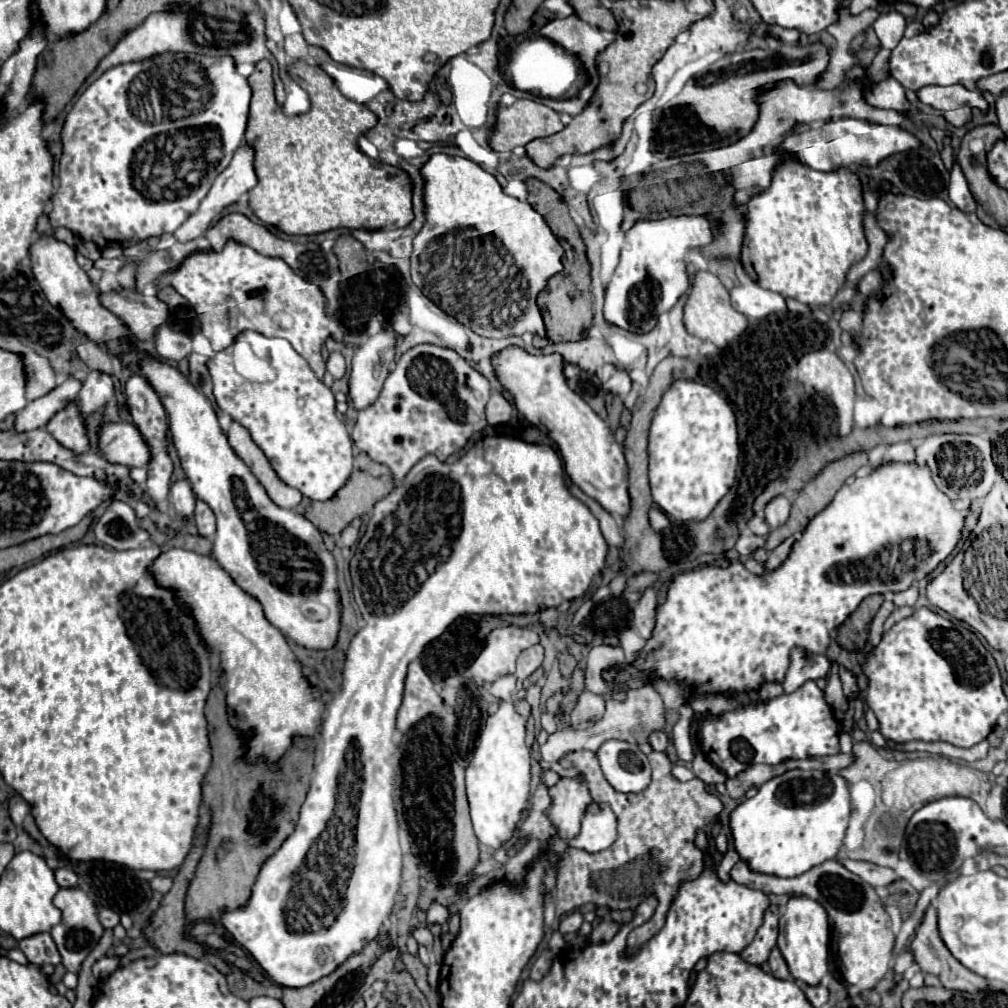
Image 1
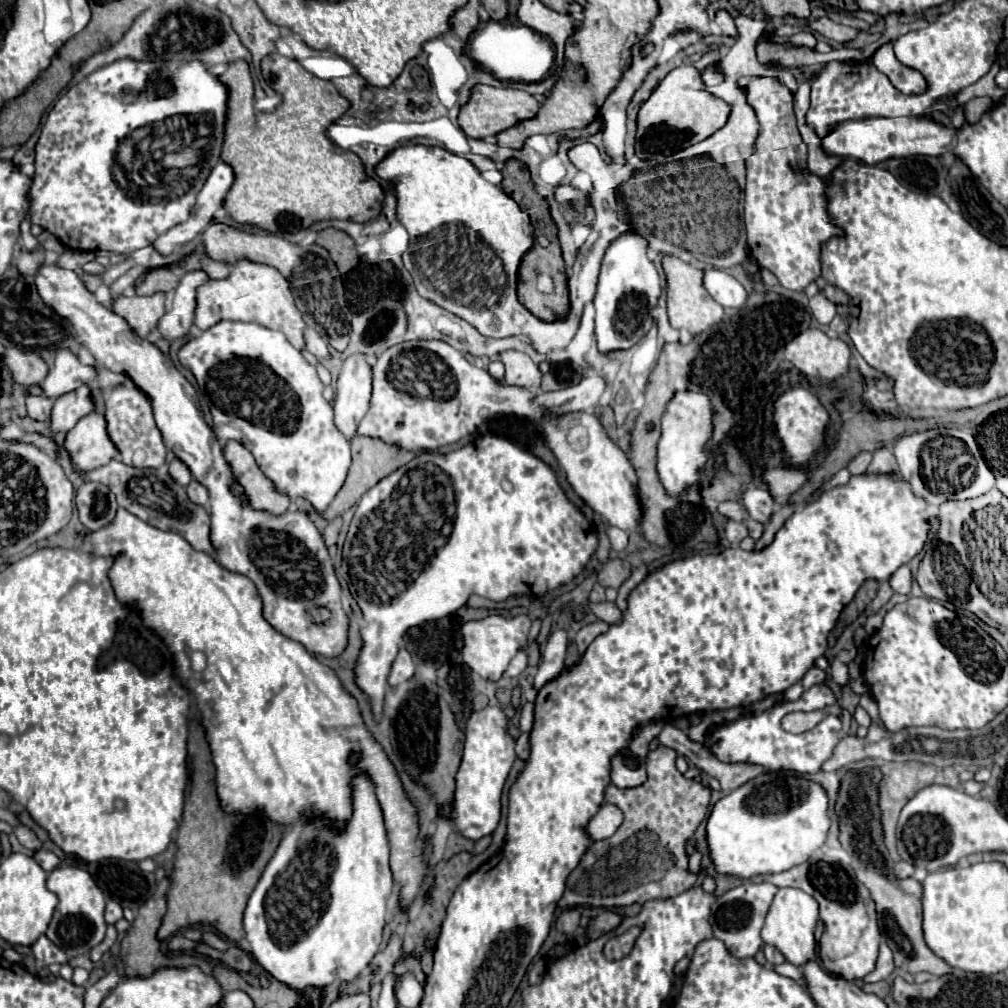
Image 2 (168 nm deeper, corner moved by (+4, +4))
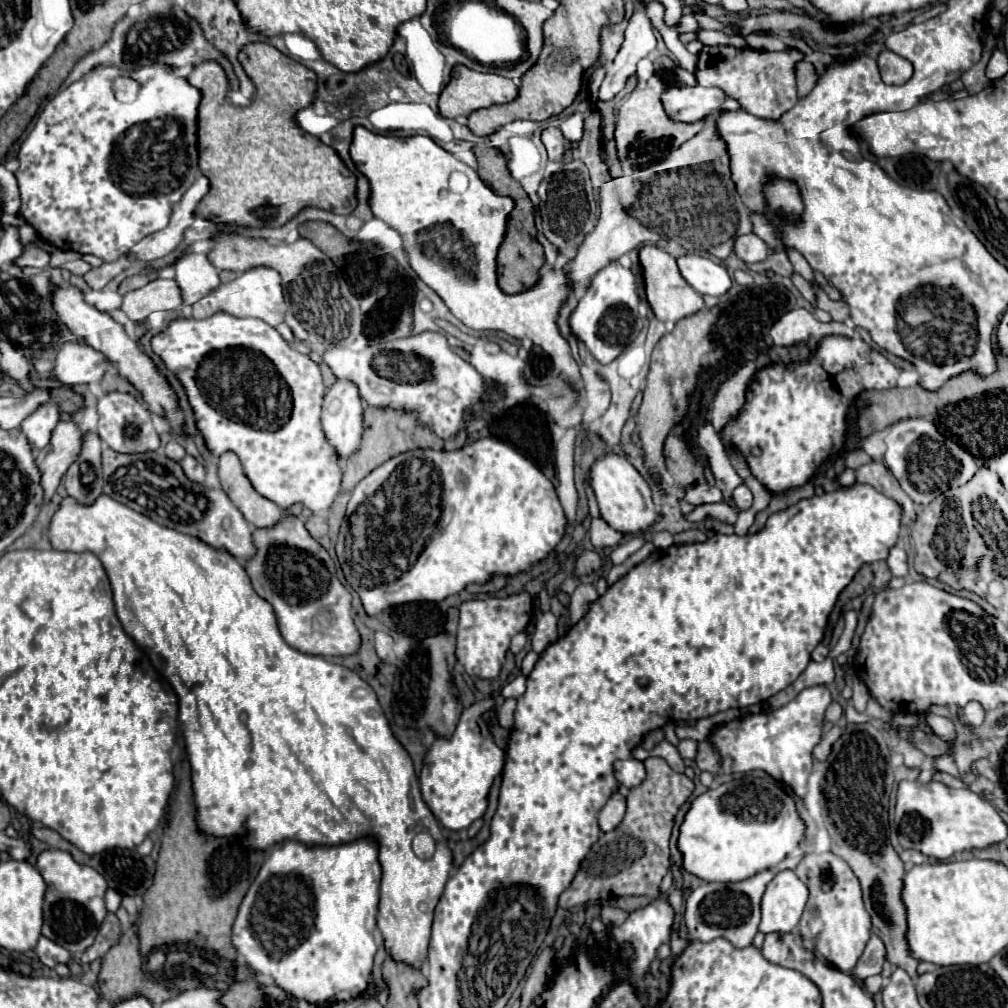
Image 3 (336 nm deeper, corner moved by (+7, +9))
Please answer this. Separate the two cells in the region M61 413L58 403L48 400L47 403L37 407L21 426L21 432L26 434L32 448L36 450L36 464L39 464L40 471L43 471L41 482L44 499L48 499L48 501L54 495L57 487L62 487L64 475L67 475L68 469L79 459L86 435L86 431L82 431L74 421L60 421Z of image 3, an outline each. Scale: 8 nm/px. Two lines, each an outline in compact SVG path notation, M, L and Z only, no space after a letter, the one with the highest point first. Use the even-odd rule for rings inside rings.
M48 400L47 403L37 407L22 423L21 432L26 434L26 438L34 450L48 446L55 427L60 423L61 413L58 403Z
M60 421L48 446L36 451L36 464L43 471L44 499L50 501L57 487L62 487L64 475L80 457L85 435L86 431L82 431L74 421Z

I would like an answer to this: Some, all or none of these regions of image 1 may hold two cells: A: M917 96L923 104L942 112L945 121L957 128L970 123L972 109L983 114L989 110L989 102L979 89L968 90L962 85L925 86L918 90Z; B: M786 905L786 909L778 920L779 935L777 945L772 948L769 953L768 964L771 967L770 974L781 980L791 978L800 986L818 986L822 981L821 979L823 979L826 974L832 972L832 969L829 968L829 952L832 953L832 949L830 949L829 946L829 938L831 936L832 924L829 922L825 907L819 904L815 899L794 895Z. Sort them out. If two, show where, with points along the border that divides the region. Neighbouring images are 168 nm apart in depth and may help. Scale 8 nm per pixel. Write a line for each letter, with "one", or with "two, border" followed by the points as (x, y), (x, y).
A: two, border (971, 109), (965, 105), (941, 111)
B: two, border (776, 947), (785, 960), (791, 977)

